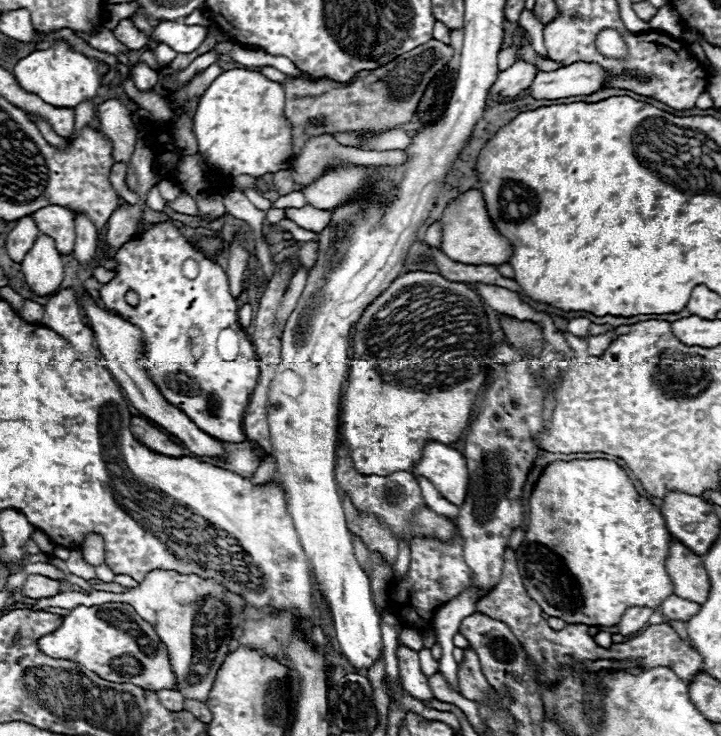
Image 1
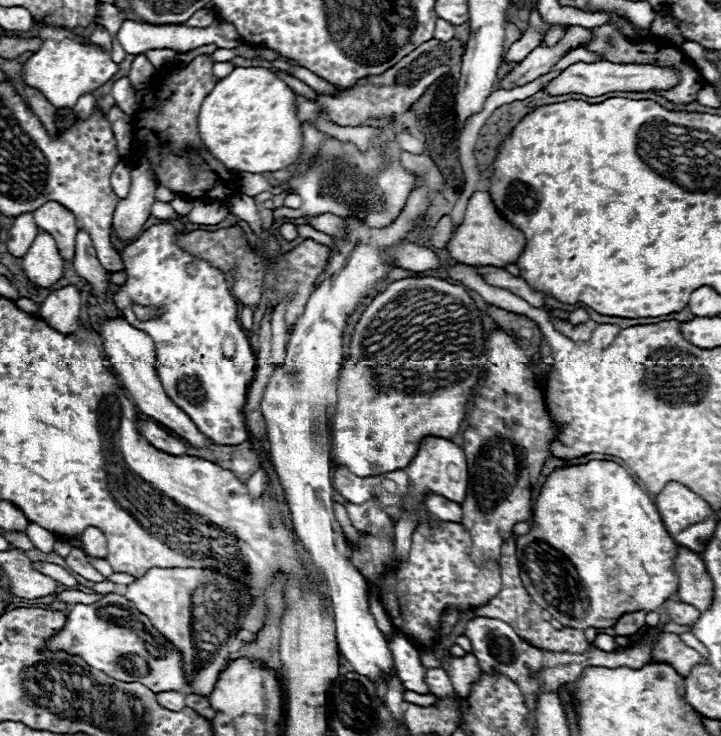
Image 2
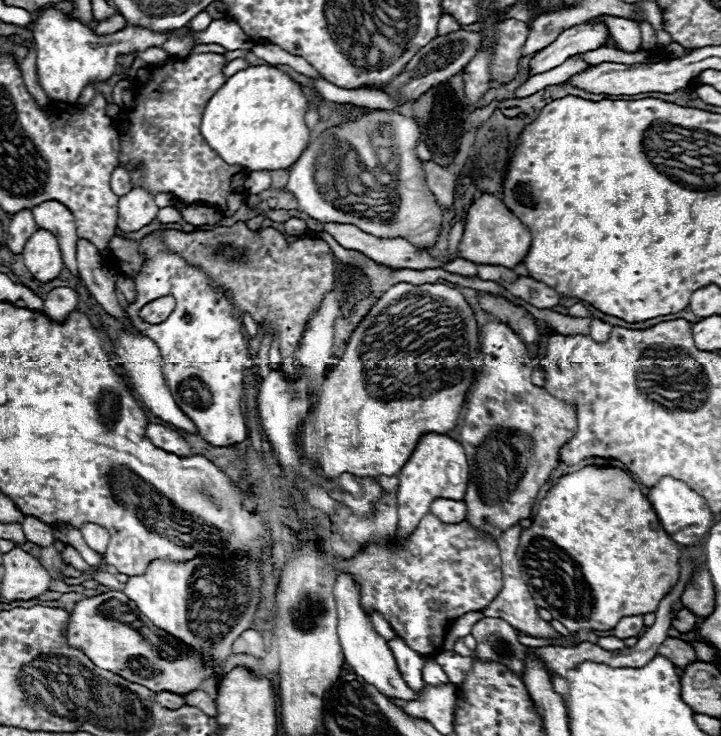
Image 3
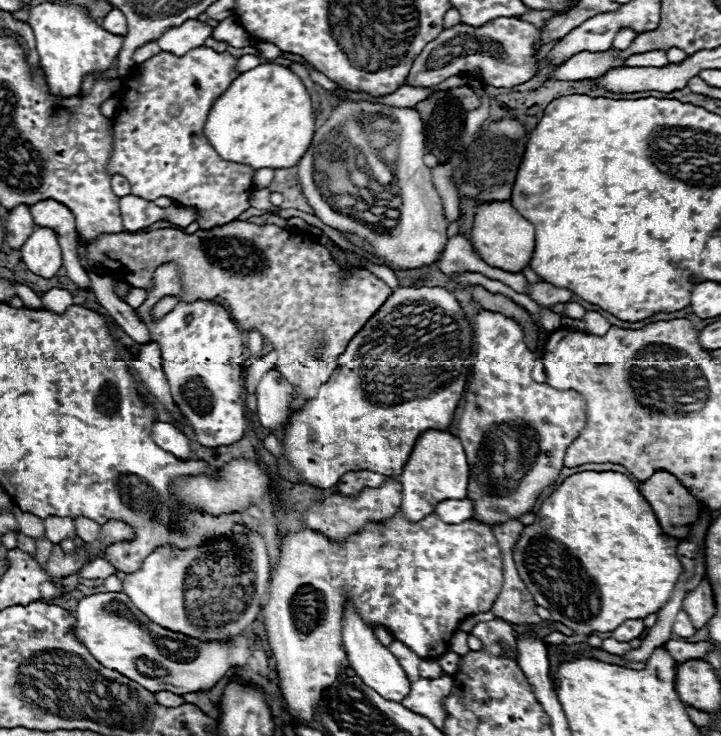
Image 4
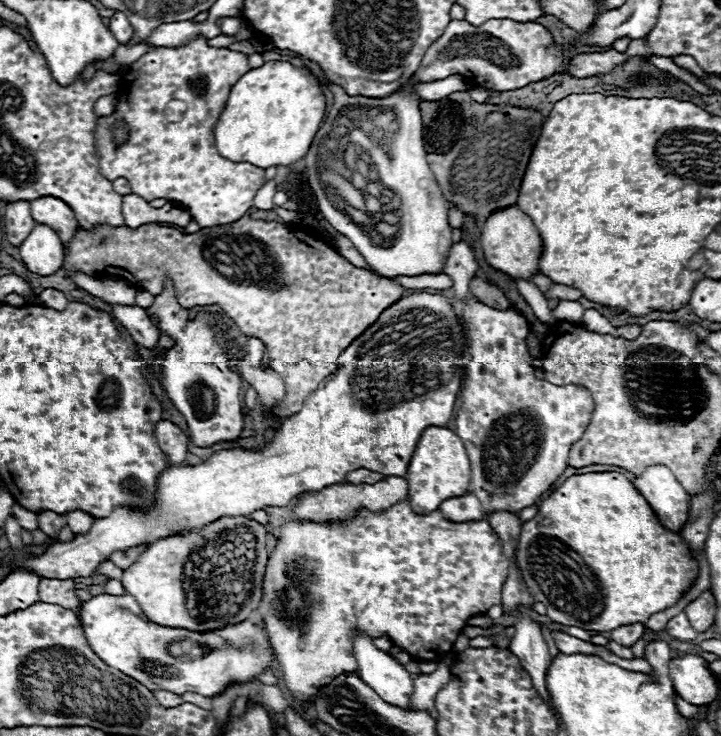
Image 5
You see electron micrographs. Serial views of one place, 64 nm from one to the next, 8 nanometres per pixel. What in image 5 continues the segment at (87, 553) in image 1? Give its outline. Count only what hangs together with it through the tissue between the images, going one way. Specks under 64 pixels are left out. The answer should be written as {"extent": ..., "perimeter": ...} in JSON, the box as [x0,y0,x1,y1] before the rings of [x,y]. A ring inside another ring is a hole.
{"extent":[64,510,92,534],"perimeter":[[[76,510],[76,512],[70,512],[70,514],[64,514],[70,530],[74,534],[88,534],[90,532],[90,526],[92,526],[92,516]]]}

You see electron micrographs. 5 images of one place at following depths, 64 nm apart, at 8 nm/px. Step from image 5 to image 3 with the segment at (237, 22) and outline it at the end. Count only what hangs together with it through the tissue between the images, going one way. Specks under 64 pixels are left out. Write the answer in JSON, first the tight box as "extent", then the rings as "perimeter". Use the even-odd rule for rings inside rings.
{"extent":[194,20,254,50],"perimeter":[[[212,20],[212,24],[202,30],[200,34],[194,34],[194,44],[220,44],[226,50],[250,50],[254,42],[242,32],[242,28],[234,20]]]}

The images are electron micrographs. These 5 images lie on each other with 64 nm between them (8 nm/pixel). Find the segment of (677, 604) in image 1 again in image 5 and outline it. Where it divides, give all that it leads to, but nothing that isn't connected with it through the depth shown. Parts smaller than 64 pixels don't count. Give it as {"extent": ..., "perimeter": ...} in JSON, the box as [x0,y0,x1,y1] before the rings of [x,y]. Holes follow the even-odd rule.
{"extent":[666,614,698,640],"perimeter":[[[686,614],[674,616],[674,618],[666,624],[666,632],[668,632],[672,638],[678,638],[678,640],[694,640],[694,638],[698,636],[698,632],[690,626]]]}

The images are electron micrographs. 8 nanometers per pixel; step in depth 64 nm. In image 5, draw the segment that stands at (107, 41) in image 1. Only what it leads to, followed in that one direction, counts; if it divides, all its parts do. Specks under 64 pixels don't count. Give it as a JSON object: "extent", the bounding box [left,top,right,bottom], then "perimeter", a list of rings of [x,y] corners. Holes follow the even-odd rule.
{"extent":[108,10,134,42],"perimeter":[[[116,10],[114,16],[110,18],[108,30],[110,30],[120,42],[128,42],[128,40],[132,38],[132,32],[134,32],[132,26],[130,26],[130,22],[128,22],[128,18],[126,18],[126,14],[120,12],[120,10]]]}

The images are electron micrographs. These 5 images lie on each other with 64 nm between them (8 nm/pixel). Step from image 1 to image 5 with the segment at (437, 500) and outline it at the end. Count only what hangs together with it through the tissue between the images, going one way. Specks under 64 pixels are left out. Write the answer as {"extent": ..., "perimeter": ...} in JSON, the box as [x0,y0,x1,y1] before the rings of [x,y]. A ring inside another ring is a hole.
{"extent":[440,494,482,522],"perimeter":[[[466,494],[460,498],[444,500],[440,506],[442,516],[450,522],[468,522],[468,520],[482,520],[482,506],[474,494]]]}

